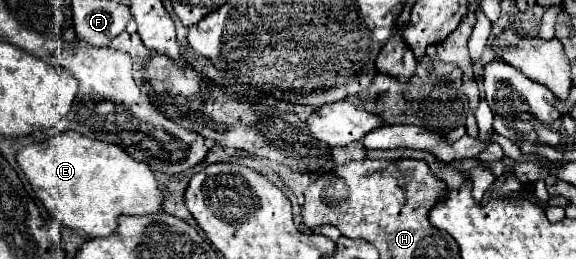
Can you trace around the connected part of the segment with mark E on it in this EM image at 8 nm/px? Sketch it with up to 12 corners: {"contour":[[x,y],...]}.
{"contour":[[63,132],[17,162],[43,206],[89,238],[163,212],[153,170]]}

